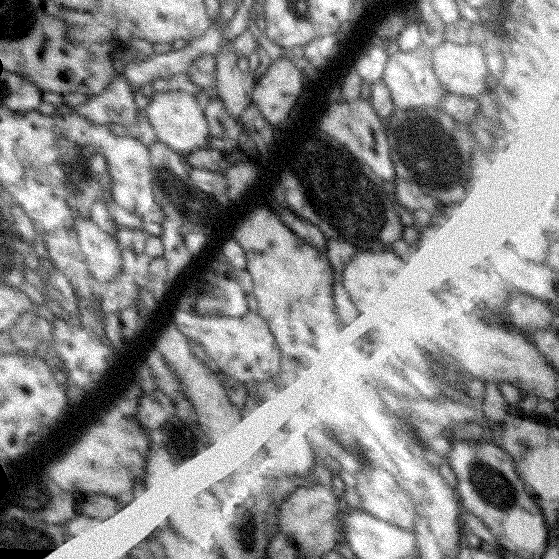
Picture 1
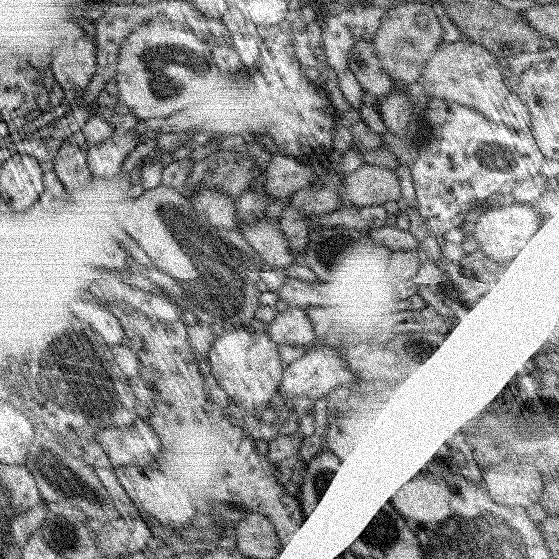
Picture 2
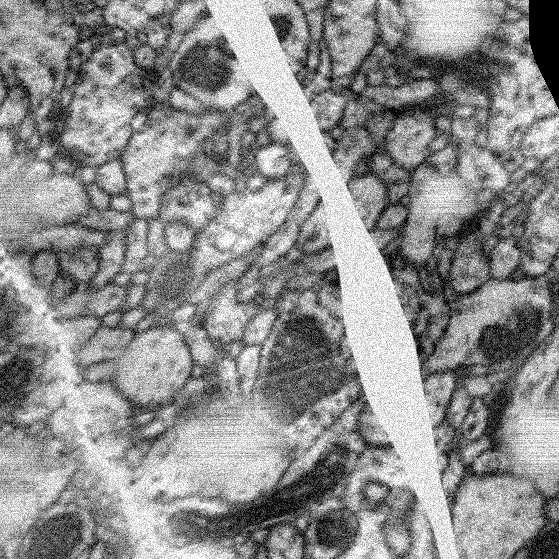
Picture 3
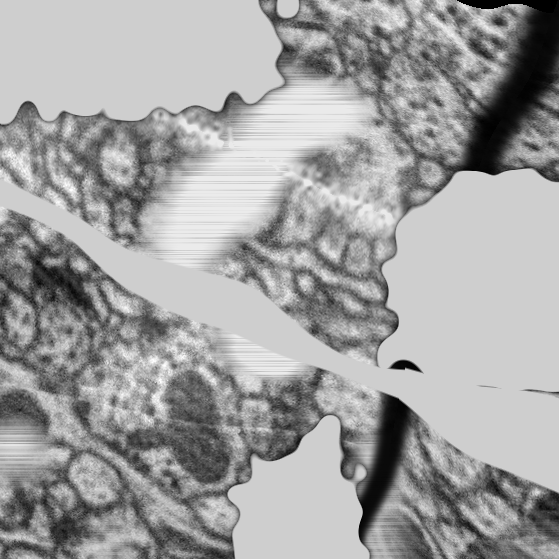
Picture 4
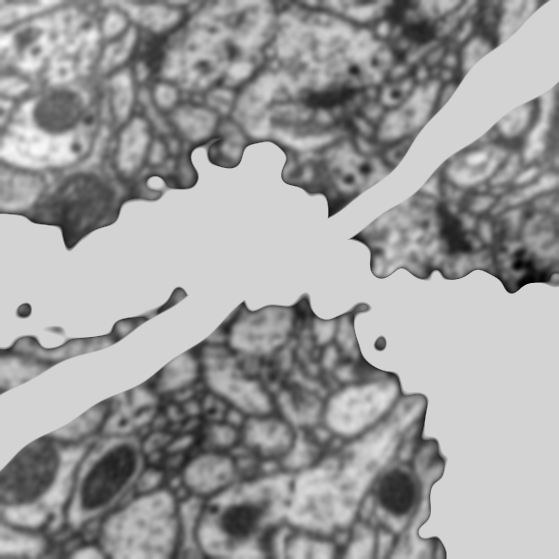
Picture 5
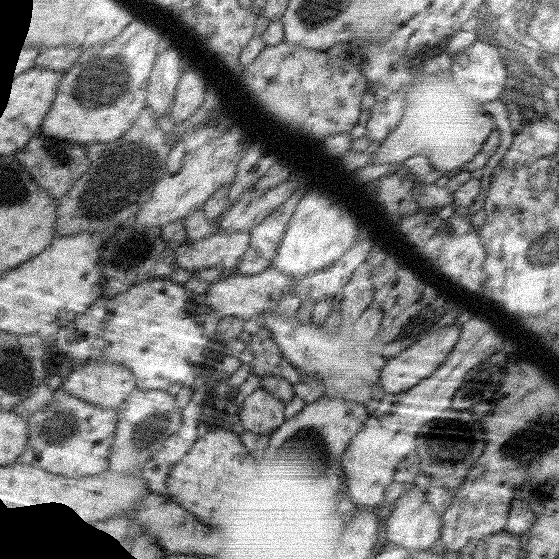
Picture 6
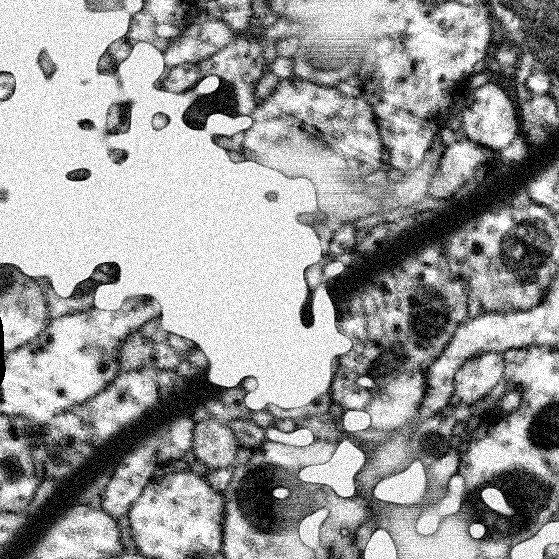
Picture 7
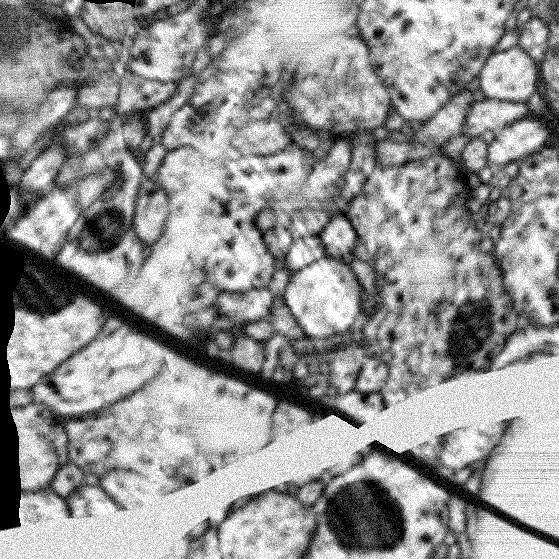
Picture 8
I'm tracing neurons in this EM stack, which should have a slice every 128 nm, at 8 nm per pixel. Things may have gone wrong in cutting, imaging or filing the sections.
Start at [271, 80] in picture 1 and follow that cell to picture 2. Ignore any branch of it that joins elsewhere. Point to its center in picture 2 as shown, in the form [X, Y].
[105, 159]

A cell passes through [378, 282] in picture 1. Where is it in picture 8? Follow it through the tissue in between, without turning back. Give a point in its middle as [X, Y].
[325, 300]

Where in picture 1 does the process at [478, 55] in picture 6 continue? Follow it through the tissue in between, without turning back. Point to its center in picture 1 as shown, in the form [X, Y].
[176, 117]

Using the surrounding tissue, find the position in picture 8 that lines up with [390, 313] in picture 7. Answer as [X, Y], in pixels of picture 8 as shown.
[438, 330]

